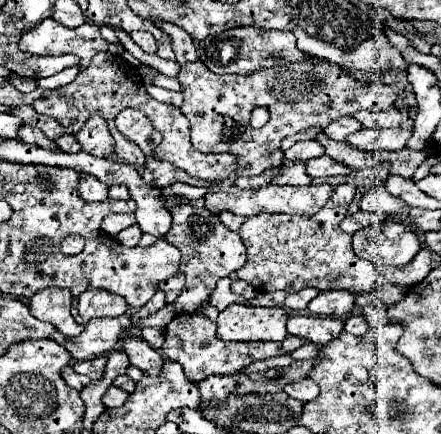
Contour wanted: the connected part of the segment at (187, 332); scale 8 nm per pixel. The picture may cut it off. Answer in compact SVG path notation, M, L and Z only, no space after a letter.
M197 311L197 313L181 313L165 327L165 343L161 349L167 359L181 363L187 379L195 383L209 375L235 375L257 359L287 355L293 349L301 347L303 343L305 341L295 335L287 335L279 343L237 343L237 341L229 343L217 337L217 323L213 323L207 315Z

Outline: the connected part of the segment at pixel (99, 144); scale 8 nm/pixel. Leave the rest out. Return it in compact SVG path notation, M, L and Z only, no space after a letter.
M97 113L93 115L83 129L75 135L75 139L81 143L83 151L95 157L107 157L113 153L113 137L107 129L107 121Z

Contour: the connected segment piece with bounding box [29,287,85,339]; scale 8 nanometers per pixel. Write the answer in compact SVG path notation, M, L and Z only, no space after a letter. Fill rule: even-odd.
M51 287L51 289L39 291L31 297L29 309L39 321L47 321L47 323L55 325L67 339L71 339L71 337L77 337L79 333L83 333L83 329L85 329L83 325L75 323L75 319L71 317L71 299L73 299L73 295L67 289Z

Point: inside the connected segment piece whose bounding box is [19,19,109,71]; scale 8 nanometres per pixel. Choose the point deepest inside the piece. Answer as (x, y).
(49, 38)

